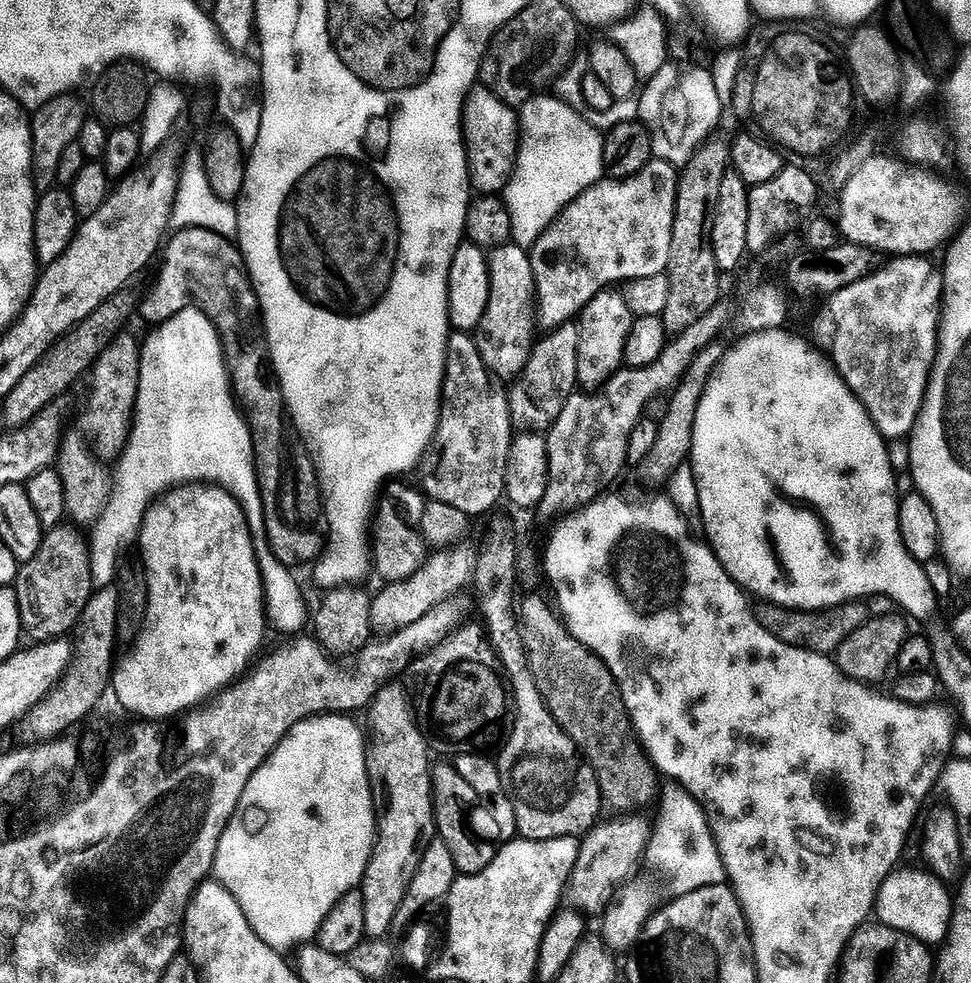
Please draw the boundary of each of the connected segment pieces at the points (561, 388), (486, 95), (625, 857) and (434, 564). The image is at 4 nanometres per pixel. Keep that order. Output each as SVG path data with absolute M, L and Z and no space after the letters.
M569 322L561 324L547 333L545 339L543 337L537 341L527 366L508 392L508 409L511 412L513 431L544 434L561 416L572 390L570 388L576 382L578 334L579 327Z
M473 86L464 99L462 127L464 146L468 149L468 179L471 187L480 194L503 193L512 169L516 167L516 150L520 142L517 109L499 100L490 89Z
M634 814L629 818L613 819L614 822L610 824L597 823L579 841L580 853L570 877L570 896L572 892L577 909L600 914L613 903L614 897L628 878L626 876L648 847L650 824L642 819L641 815Z
M440 550L429 555L427 563L414 576L400 583L389 583L384 590L373 597L371 606L371 626L381 636L392 636L406 626L420 621L432 608L445 603L468 580L471 581L474 566L462 550Z

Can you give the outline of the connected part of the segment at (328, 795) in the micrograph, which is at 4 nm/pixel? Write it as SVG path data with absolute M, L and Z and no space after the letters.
M325 714L295 724L284 737L284 741L269 754L267 760L260 765L260 769L248 779L236 812L230 818L230 822L218 842L214 869L215 879L223 884L226 890L230 890L234 894L238 906L242 906L252 929L274 949L293 948L296 950L315 941L316 932L322 926L326 914L330 914L330 910L340 901L342 894L359 889L360 881L366 874L366 866L372 857L372 848L376 845L376 811L372 805L372 791L364 757L366 736L361 725L359 728L352 720L355 719L348 714Z

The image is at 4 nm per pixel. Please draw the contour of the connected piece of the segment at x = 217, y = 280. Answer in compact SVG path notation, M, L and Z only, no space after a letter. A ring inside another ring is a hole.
M185 227L175 235L163 249L164 265L160 268L160 277L141 306L139 304L138 316L140 312L142 319L149 320L152 326L159 326L174 314L185 311L193 300L196 303L193 305L203 313L207 308L220 308L220 316L207 316L219 336L228 332L228 320L236 320L232 328L236 328L236 332L244 332L240 340L266 340L261 310L244 310L238 292L228 282L230 272L242 274L242 280L250 279L239 247L229 237L208 229ZM220 320L224 320L224 324L220 324Z

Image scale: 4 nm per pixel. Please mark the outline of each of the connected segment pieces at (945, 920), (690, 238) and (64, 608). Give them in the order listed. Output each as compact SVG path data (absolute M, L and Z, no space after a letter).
M902 870L893 871L884 880L876 899L875 913L885 927L902 930L921 943L935 944L945 941L951 925L954 902L946 890L947 885L929 871Z
M707 141L698 149L687 166L681 169L676 185L675 218L673 233L670 242L670 258L667 259L668 297L666 297L666 307L663 310L661 320L670 338L682 335L686 328L705 317L722 297L720 290L721 271L717 266L711 240L713 230L714 208L718 183L723 176L723 172L729 169L731 163L731 149L724 141Z
M63 522L47 529L38 554L34 554L30 562L19 565L14 583L16 601L23 631L28 636L32 635L33 641L67 637L93 596L89 537L78 529L72 522Z

